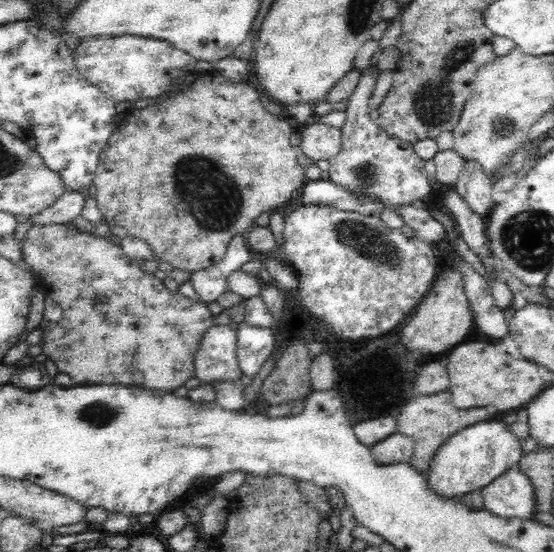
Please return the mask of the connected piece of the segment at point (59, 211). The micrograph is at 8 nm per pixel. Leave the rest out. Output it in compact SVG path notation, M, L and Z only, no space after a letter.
M65 190L62 196L53 205L46 207L42 212L29 216L32 225L61 225L73 221L81 215L85 205L85 193L82 191Z

